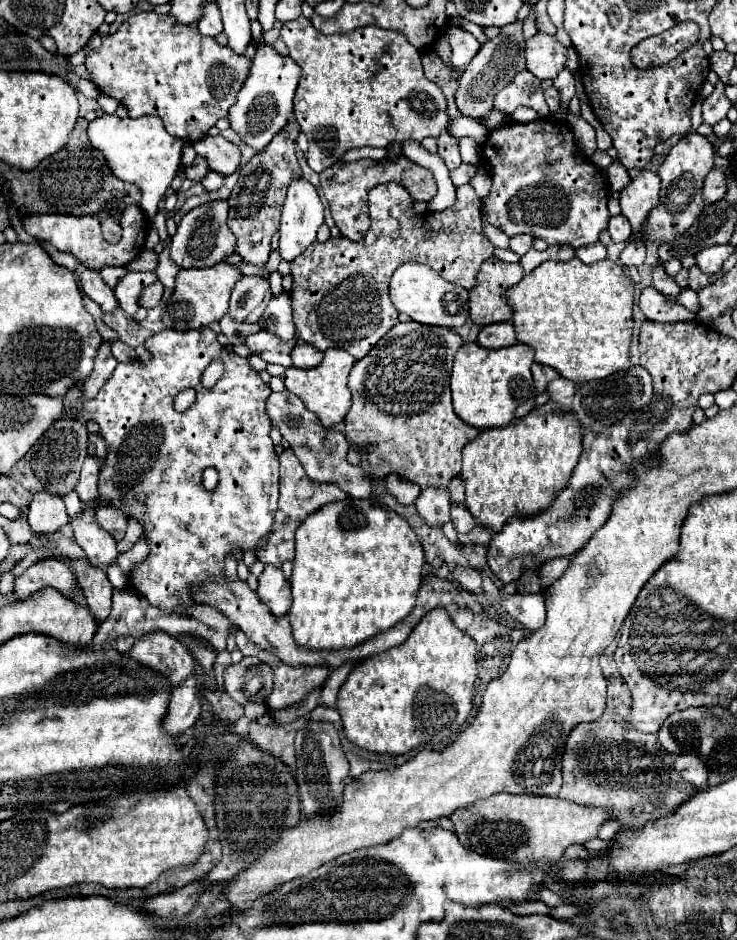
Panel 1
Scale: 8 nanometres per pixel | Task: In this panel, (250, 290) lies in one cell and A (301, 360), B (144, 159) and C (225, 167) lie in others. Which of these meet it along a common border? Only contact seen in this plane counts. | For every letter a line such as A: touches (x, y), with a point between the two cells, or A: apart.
A: apart
B: apart
C: apart

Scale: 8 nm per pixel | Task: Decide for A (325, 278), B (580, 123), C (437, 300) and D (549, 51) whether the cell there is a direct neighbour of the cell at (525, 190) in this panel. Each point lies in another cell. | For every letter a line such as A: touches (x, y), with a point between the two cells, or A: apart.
A: touches (479, 208)
B: touches (575, 140)
C: apart
D: apart

